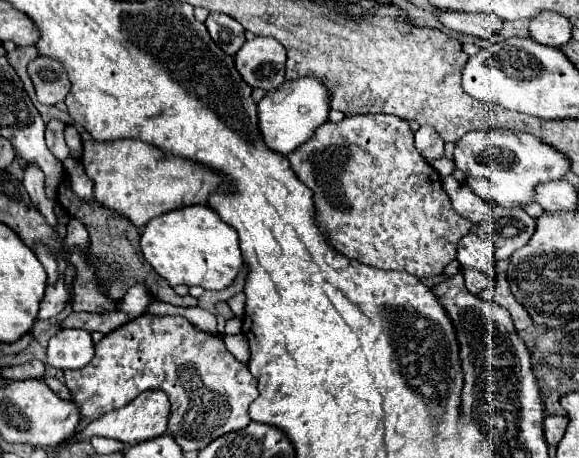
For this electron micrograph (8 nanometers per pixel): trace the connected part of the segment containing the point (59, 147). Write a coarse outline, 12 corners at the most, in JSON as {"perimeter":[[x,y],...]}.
{"perimeter":[[58,119],[46,125],[49,150],[63,162],[70,156],[65,125]]}

